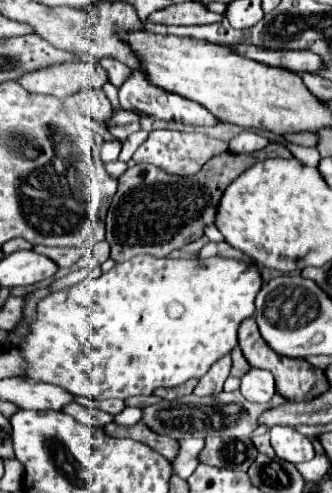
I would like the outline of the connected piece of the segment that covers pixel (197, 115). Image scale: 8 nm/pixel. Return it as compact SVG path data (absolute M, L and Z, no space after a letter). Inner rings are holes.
M132 69L130 77L120 85L118 89L120 95L120 105L122 109L132 109L144 115L150 115L154 119L164 119L164 121L176 121L176 123L184 123L184 125L218 125L220 119L214 117L206 107L202 107L200 103L194 103L182 95L164 91L156 85L152 85L148 81L148 77L140 71L140 69Z

